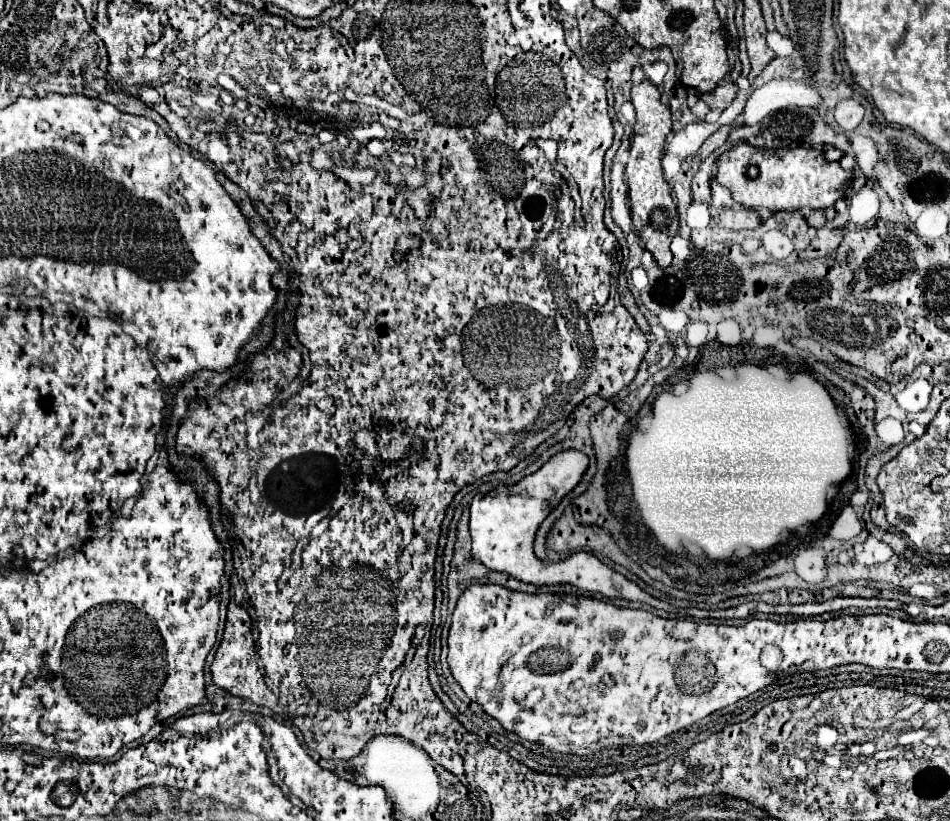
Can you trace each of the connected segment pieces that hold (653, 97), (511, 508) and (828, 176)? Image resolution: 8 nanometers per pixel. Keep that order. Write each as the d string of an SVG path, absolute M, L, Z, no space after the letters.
M637 66L631 78L631 102L637 112L637 122L633 126L633 144L629 150L627 162L627 186L629 186L629 202L631 202L631 218L633 226L645 242L645 250L649 250L659 264L659 268L671 266L671 250L669 244L679 228L677 210L673 206L671 188L661 172L661 156L665 150L665 138L671 132L671 112L659 100L659 90L645 78L643 70Z
M561 450L555 456L551 456L535 474L525 476L515 486L495 490L495 496L477 494L471 502L471 522L469 522L471 540L473 540L473 548L471 548L473 558L491 570L511 574L513 578L519 578L527 584L535 584L535 586L573 584L583 592L595 592L607 598L623 598L629 602L640 602L655 609L675 612L677 609L669 602L666 600L663 602L643 592L637 584L613 572L607 564L599 562L599 558L595 558L589 552L577 552L569 560L557 562L557 564L545 564L535 558L533 538L539 524L561 502L561 498L579 484L583 472L587 470L587 464L589 464L589 458L583 452Z
M747 144L733 146L729 152L721 154L717 160L715 180L725 186L733 200L745 208L767 208L777 210L825 210L843 198L845 186L853 180L849 170L843 170L839 162L829 162L823 158L823 152L815 148L753 148Z

